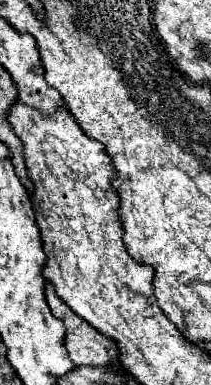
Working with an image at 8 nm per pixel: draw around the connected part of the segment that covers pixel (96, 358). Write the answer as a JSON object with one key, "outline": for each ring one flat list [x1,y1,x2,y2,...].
{"outline":[[47,283,47,287,45,287,45,297,51,307,51,313,65,323,65,329,67,329,65,347,69,351,71,361,77,367,79,365,115,367,115,363,119,363,117,345,111,339,97,333,97,329,93,331,93,327,89,323,85,323,81,317,77,317,77,313,73,313,65,305,65,301,61,297,57,297,51,283]]}

